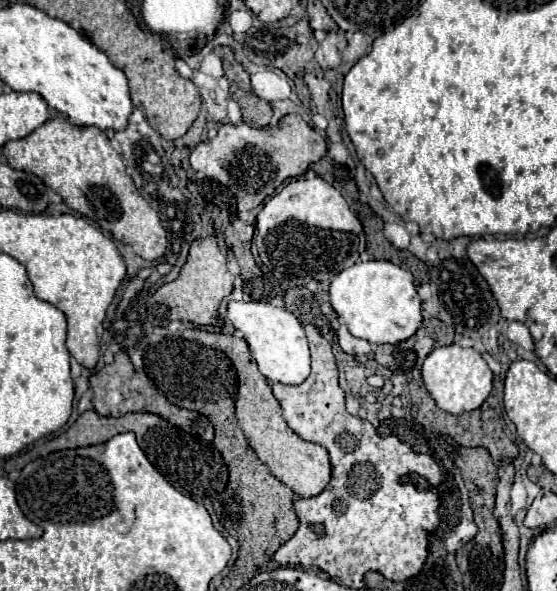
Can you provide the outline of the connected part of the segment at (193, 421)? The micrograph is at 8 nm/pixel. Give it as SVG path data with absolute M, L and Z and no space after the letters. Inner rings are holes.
M119 352L115 356L115 362L107 364L101 372L93 374L89 378L89 382L91 382L91 390L93 390L93 398L95 398L93 406L101 416L119 418L119 416L131 414L131 412L153 412L153 414L169 420L171 424L179 426L187 434L199 436L205 442L213 442L213 426L211 426L211 422L199 412L191 412L191 410L183 410L183 408L173 406L165 396L155 392L153 386L151 386L151 380L145 376L143 370L137 370L131 364L131 360L129 360L129 356L125 352Z

